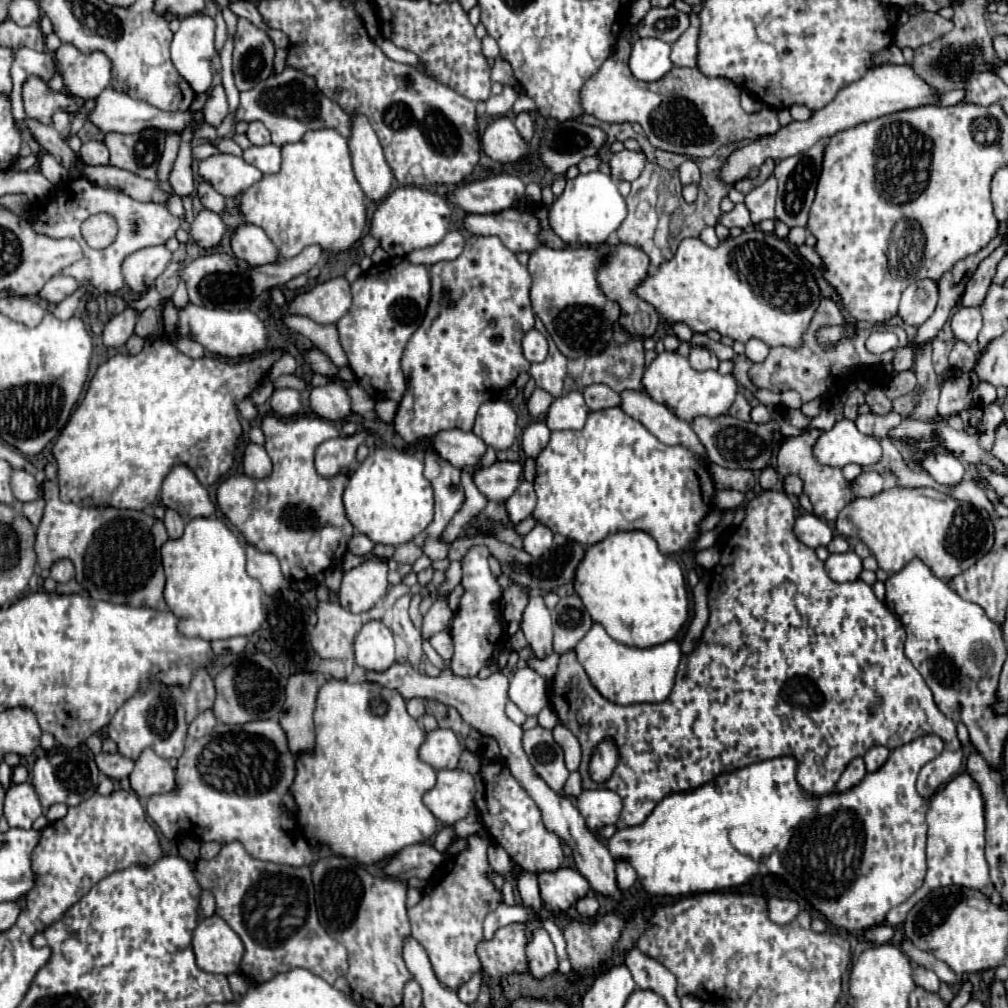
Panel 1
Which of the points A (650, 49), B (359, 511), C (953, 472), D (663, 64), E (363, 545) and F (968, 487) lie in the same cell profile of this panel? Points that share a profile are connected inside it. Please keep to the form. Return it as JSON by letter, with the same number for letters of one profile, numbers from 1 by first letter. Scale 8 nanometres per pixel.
{"A":1,"B":2,"C":3,"D":1,"E":4,"F":5}

